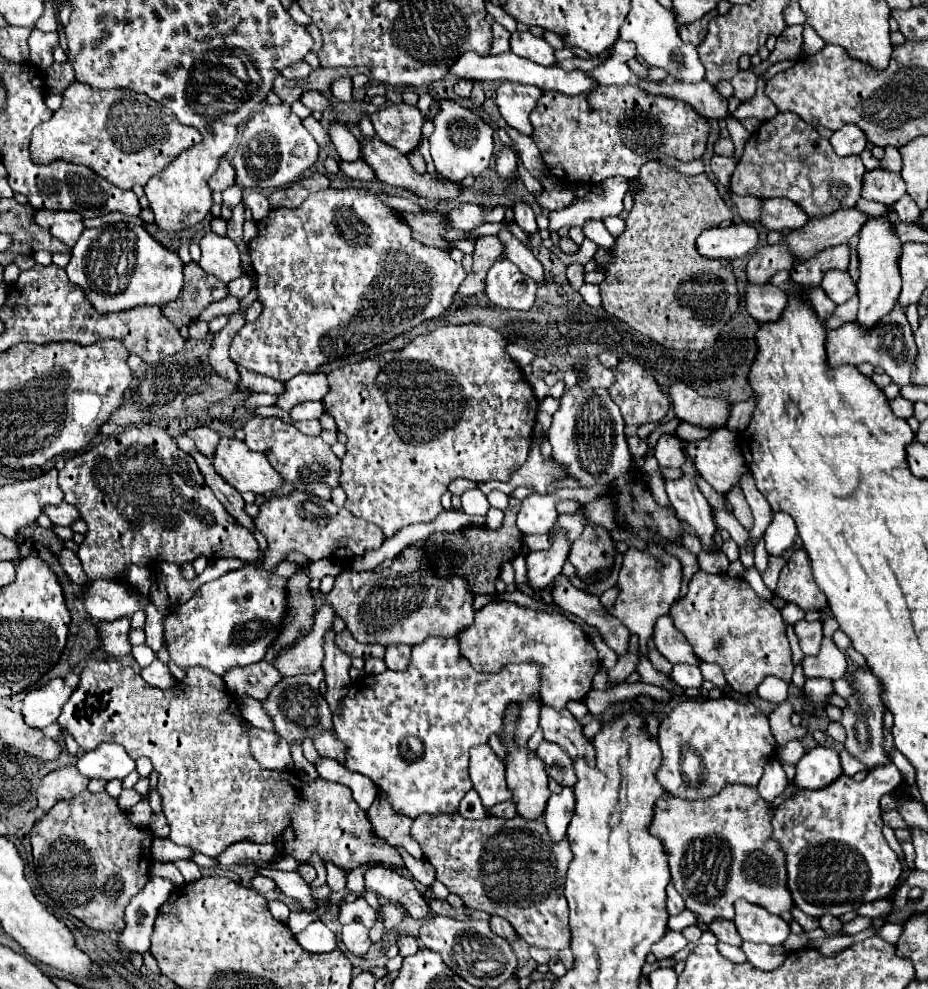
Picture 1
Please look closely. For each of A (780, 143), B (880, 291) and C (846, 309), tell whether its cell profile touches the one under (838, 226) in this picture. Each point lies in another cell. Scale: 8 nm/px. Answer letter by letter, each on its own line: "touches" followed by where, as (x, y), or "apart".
A: touches (831, 213)
B: touches (861, 224)
C: apart

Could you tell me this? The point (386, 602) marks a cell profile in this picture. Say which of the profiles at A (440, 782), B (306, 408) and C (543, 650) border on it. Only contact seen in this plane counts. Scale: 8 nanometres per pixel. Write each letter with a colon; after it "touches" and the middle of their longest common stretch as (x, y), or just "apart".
A: touches (435, 636)
B: apart
C: touches (466, 626)

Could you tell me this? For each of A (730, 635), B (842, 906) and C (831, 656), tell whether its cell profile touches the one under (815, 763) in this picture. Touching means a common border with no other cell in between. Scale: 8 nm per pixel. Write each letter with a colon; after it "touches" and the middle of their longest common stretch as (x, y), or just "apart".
A: apart
B: touches (821, 787)
C: apart

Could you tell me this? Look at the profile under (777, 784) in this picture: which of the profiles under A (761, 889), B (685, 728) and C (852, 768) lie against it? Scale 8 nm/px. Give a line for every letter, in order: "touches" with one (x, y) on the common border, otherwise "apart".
A: touches (762, 797)
B: touches (763, 771)
C: apart

